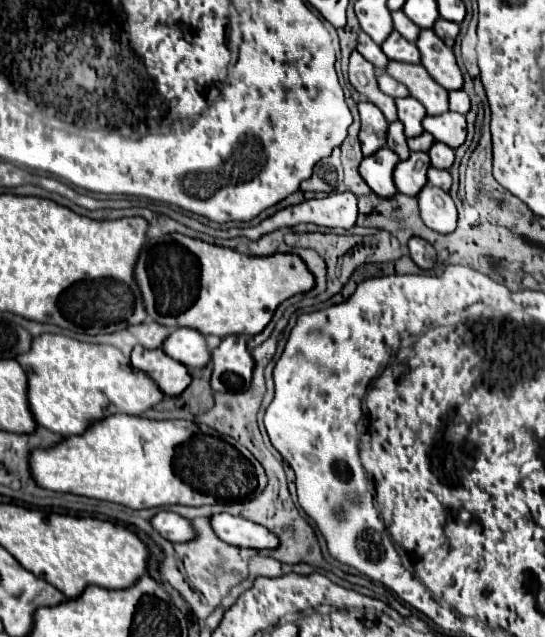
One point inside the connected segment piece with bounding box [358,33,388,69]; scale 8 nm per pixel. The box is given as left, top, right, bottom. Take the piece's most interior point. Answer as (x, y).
(372, 52)

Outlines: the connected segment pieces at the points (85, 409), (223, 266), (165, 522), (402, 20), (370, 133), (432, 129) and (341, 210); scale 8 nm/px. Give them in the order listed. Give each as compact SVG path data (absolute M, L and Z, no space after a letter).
M44 333L32 341L32 351L20 355L18 363L28 375L28 399L38 425L62 437L82 435L94 421L116 413L140 415L164 399L160 387L150 383L150 377L142 377L140 369L134 371L130 359L112 345L82 343L66 335Z
M180 233L156 237L150 239L150 243L146 243L136 263L136 281L142 289L148 315L154 321L170 329L190 327L200 331L202 335L218 335L218 337L240 335L240 333L258 335L270 323L276 307L282 301L286 301L292 295L306 293L314 287L314 275L308 271L306 263L298 255L276 253L270 257L250 257L234 249L210 245Z
M160 511L152 519L152 525L164 539L172 543L186 543L196 537L196 529L192 527L192 523L172 511Z
M394 11L392 17L394 17L394 29L396 29L404 39L410 39L410 41L416 41L416 39L418 39L420 27L414 25L410 19L406 19L406 15L404 15L402 11Z
M358 103L358 111L360 111L358 139L362 145L362 153L372 155L386 143L388 121L384 119L382 111L372 103Z
M454 111L436 117L424 117L422 125L428 133L434 135L436 141L448 143L452 149L460 147L466 139L466 117Z
M336 193L336 195L328 195L328 197L322 197L322 199L310 199L310 201L302 201L298 205L290 205L278 213L274 213L272 217L264 219L262 223L254 225L254 227L234 227L234 229L212 229L200 221L196 221L194 217L188 217L188 215L180 215L178 211L172 211L170 207L166 207L166 211L170 217L176 217L180 223L196 229L196 231L202 231L202 233L208 233L212 237L222 237L222 239L228 239L228 237L248 237L248 239L260 239L262 235L266 233L272 233L280 227L292 227L292 225L298 225L298 223L314 223L314 225L320 225L320 227L340 227L340 229L350 229L354 227L356 223L356 217L358 217L358 207L356 207L356 195L354 193Z

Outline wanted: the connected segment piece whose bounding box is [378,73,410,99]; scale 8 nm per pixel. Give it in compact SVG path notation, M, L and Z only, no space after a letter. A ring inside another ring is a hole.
M380 73L378 75L378 87L386 93L386 95L390 95L390 97L408 97L410 93L408 93L408 89L402 85L402 83L398 83L396 79L392 79L388 73Z

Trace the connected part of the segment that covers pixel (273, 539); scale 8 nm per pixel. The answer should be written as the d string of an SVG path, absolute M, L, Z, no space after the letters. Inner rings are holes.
M220 513L212 517L212 527L214 531L230 545L244 547L244 549L276 549L278 547L278 537L268 531L266 527L252 523L242 517L232 517L228 513Z

